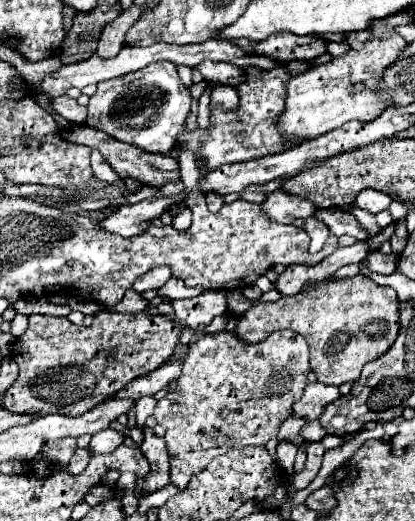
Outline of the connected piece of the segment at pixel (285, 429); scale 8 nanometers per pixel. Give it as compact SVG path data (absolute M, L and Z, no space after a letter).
M290 416L278 430L278 440L288 440L288 442L294 442L300 434L300 428L304 426L306 422L302 422L302 418L294 418Z

